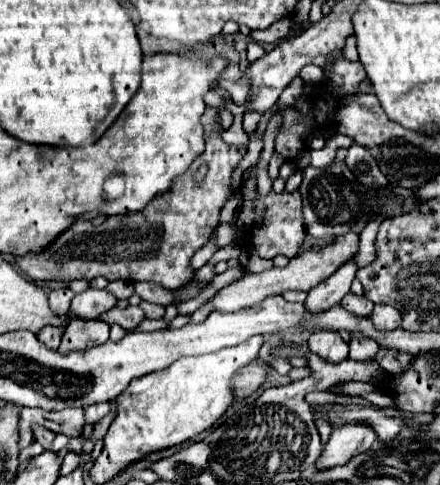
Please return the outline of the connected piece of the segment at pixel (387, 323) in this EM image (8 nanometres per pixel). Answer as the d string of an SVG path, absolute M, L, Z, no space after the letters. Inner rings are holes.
M375 305L371 321L377 331L393 331L401 325L401 313L389 305Z

